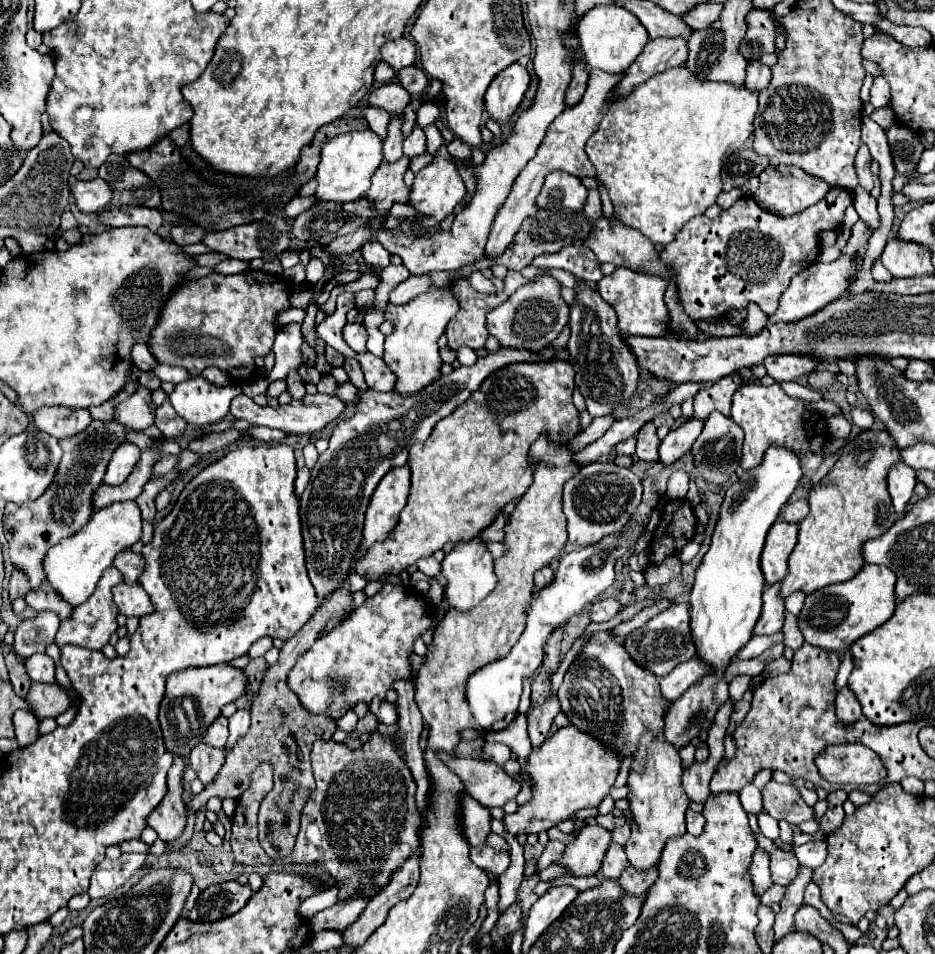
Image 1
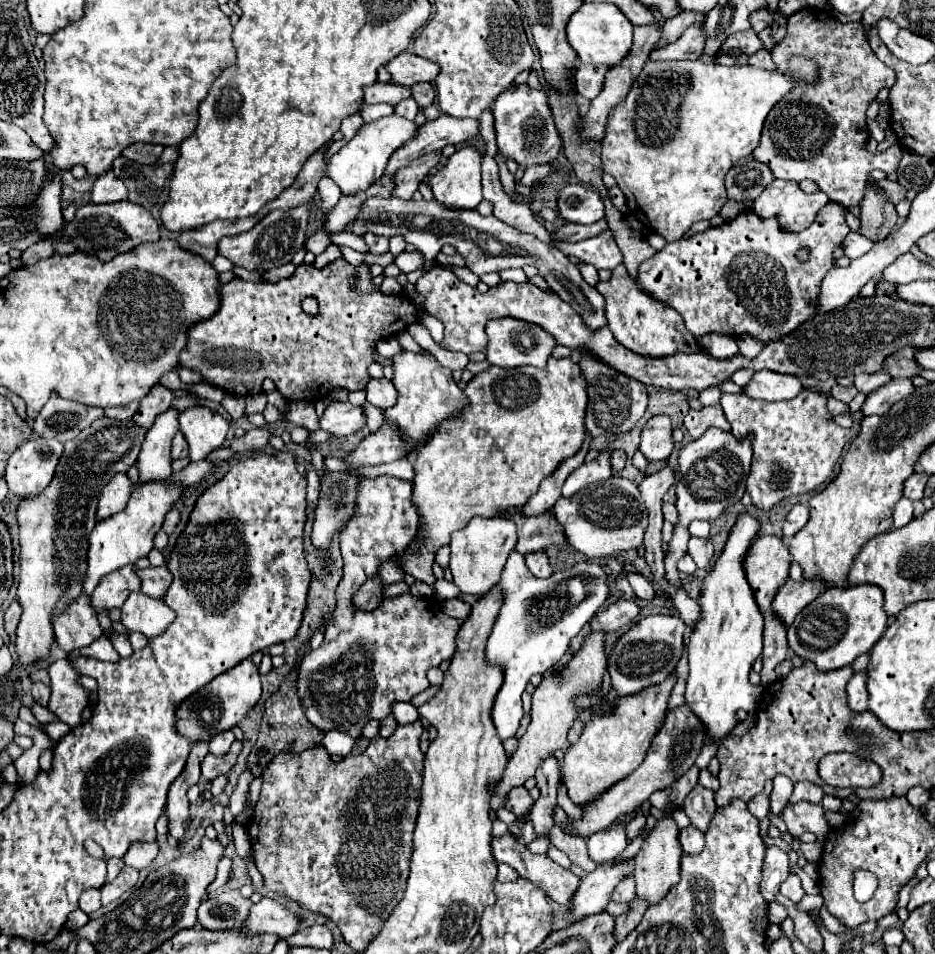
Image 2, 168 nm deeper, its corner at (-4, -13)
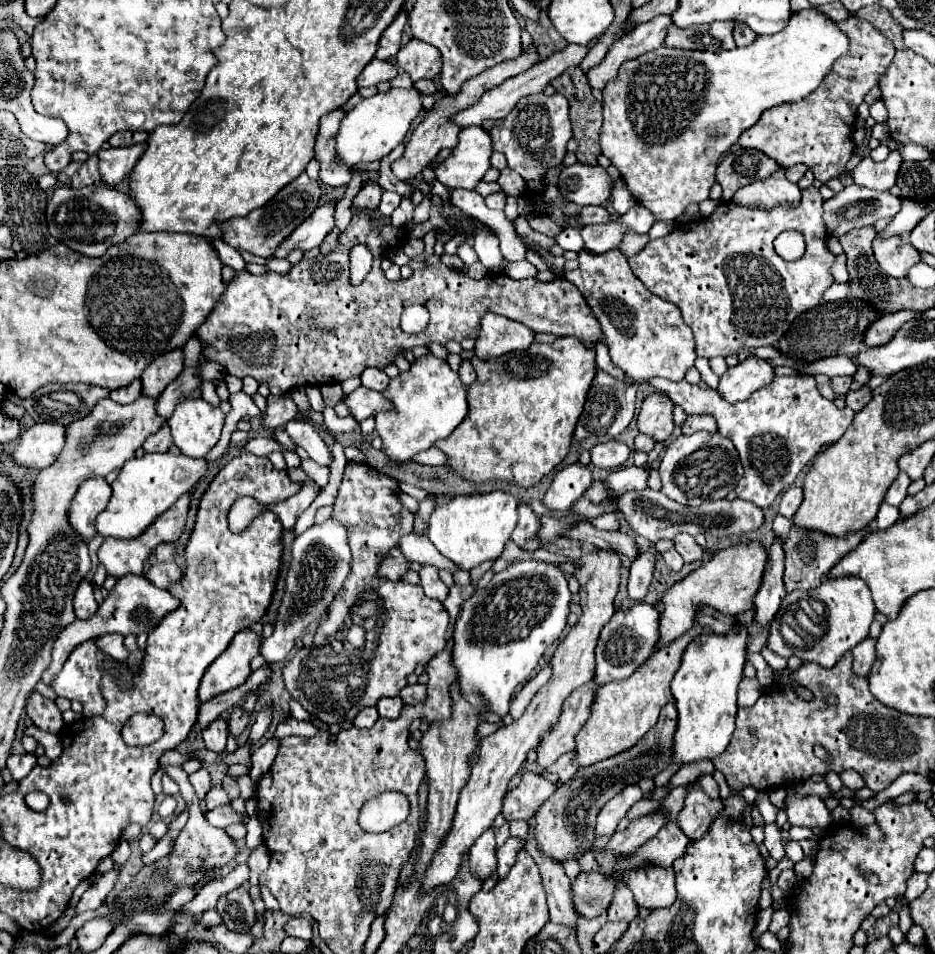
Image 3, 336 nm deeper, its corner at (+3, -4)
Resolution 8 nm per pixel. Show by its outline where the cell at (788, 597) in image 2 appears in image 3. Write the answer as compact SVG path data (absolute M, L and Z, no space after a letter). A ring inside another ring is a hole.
M868 524L862 530L848 532L846 536L828 536L820 530L808 530L800 526L792 526L790 534L784 542L784 552L786 552L786 570L784 570L784 586L786 592L794 590L810 590L822 582L826 572L834 566L834 562L842 556L846 556L852 548L856 548L868 534L872 532L872 524Z

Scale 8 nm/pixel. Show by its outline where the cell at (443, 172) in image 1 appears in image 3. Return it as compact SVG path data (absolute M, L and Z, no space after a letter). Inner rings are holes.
M470 126L460 132L458 146L452 154L436 168L436 178L446 188L468 188L472 190L486 170L490 168L492 138L482 126Z

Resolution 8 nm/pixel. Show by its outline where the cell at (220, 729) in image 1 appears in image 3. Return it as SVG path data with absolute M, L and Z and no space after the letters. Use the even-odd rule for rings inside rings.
M216 718L210 726L204 728L202 732L204 746L212 752L224 752L226 750L226 738L228 738L228 728L224 718Z

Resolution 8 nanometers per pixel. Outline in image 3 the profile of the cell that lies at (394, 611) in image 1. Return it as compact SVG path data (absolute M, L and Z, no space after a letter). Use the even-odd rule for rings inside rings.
M348 464L342 484L338 488L338 496L334 502L334 520L346 524L348 540L352 550L352 570L346 578L346 584L340 588L334 604L330 604L328 618L320 622L318 632L314 636L314 646L310 650L298 652L284 666L284 682L292 698L296 698L304 710L312 716L320 718L326 724L344 724L352 722L354 716L368 706L376 706L376 702L384 696L398 696L406 686L406 676L416 670L416 666L426 666L430 658L446 648L446 632L450 626L450 616L440 600L432 600L422 592L422 586L408 582L390 582L378 580L378 566L382 558L400 542L402 536L412 532L414 516L410 510L402 506L402 502L394 496L398 484L362 464ZM360 608L360 614L358 614ZM370 618L370 630L364 630L364 622Z

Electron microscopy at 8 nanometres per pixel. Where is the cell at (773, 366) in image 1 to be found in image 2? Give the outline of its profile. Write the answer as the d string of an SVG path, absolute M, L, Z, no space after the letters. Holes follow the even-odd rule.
M757 371L751 379L751 383L745 387L745 395L753 399L765 399L765 401L781 401L781 399L793 399L797 393L801 393L803 385L793 375L781 375L773 371Z

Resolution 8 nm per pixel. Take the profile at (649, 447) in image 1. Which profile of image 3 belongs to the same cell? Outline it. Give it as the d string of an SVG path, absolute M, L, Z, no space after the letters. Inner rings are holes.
M662 392L650 394L640 408L638 430L642 434L652 436L656 442L666 442L674 430L672 410L674 410L674 402L666 394Z

